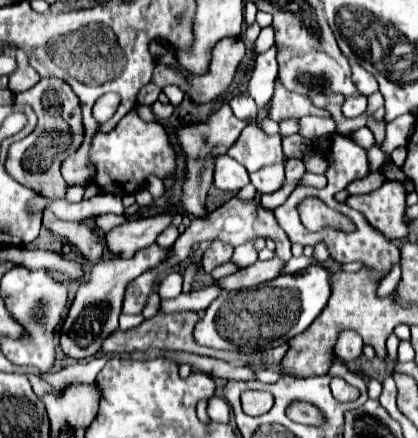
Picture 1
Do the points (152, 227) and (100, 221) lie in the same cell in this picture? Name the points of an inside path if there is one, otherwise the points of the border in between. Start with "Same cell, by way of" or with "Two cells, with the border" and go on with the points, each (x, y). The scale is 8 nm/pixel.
Two cells, with the border (104, 234), (110, 232), (118, 226), (121, 226), (122, 224), (126, 223), (129, 219)

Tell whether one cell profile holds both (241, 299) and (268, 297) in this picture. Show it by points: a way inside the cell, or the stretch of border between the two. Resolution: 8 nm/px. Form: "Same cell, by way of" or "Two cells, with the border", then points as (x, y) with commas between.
Same cell, by way of (254, 296)

